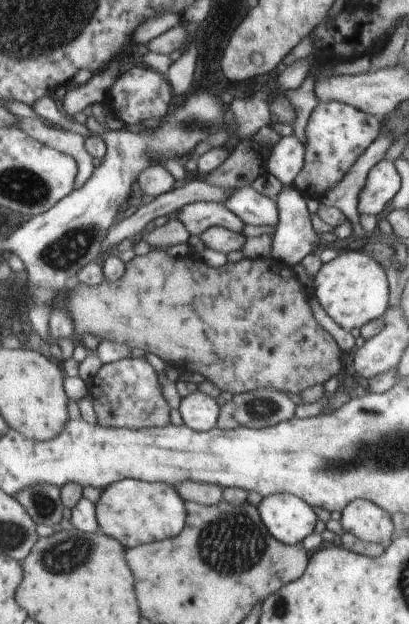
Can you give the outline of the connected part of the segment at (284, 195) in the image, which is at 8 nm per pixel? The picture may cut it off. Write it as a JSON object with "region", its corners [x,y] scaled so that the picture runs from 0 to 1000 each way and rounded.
{"region":[[[714,295],[704,298],[704,303],[685,306],[672,324],[675,335],[680,335],[680,359],[667,377],[663,415],[704,428],[719,428],[726,421],[738,420],[753,405],[770,405],[782,380],[763,365],[746,316]]]}

